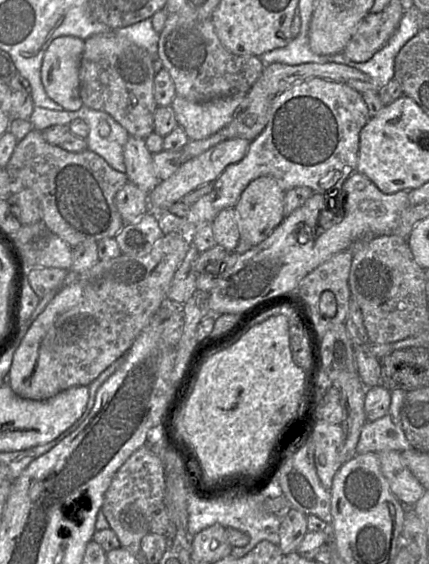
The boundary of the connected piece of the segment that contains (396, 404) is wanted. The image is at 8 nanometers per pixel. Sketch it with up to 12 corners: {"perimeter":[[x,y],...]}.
{"perimeter":[[403,390],[387,414],[366,422],[356,454],[412,448],[402,428]]}

